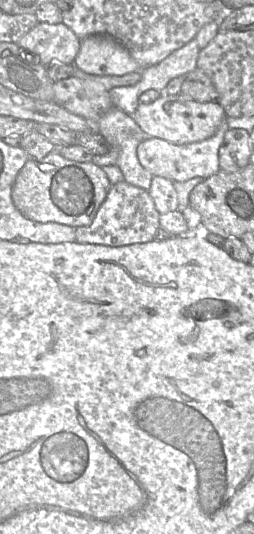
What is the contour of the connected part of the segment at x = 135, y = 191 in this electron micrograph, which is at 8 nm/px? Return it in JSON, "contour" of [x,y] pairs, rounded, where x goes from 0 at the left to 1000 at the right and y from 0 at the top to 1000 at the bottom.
{"contour":[[[484,337],[437,348],[362,419],[295,427],[299,453],[437,463],[591,453],[630,425],[626,404],[583,360]]]}

